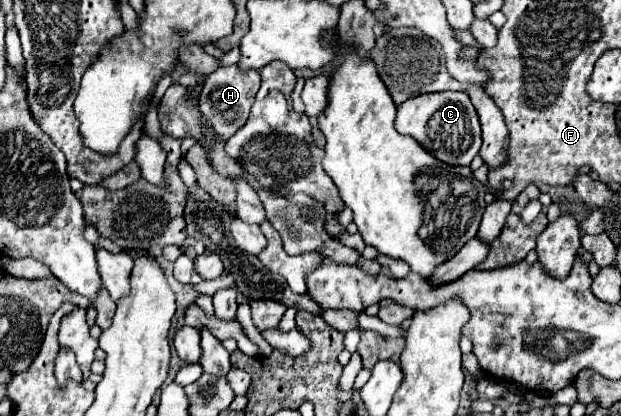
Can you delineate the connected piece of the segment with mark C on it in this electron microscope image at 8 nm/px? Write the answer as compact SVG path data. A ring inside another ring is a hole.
M438 92L408 98L398 106L396 130L412 136L424 150L450 166L470 166L482 144L480 122L466 92Z

